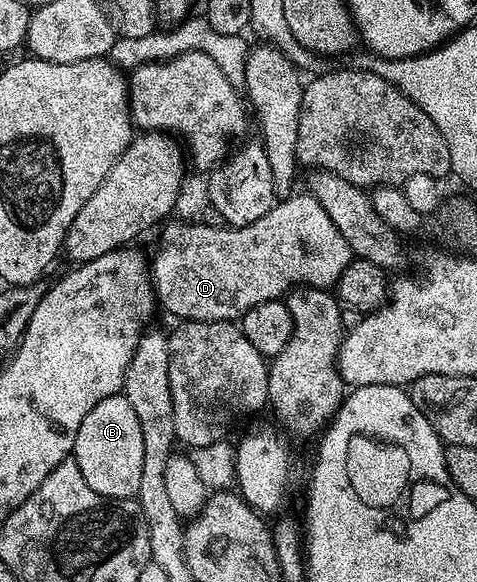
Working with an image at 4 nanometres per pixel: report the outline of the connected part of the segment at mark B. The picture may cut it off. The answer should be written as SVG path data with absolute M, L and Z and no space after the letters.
M109 397L88 415L76 431L76 443L72 459L84 475L84 483L105 497L137 498L140 487L140 471L144 467L144 443L138 436L136 411L121 397Z

